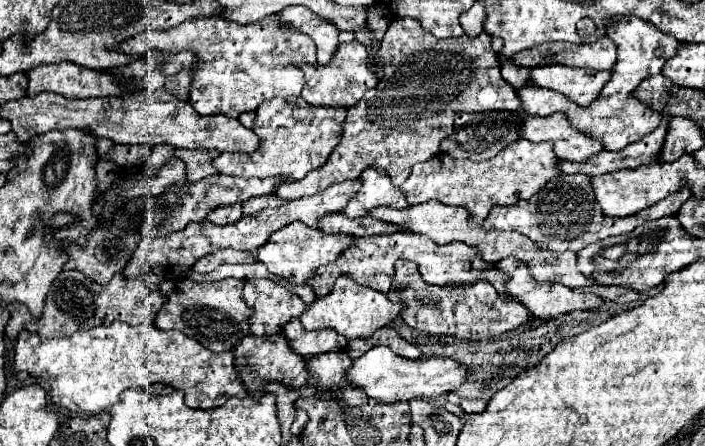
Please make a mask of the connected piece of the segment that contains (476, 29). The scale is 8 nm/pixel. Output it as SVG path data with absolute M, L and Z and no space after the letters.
M475 1L473 7L461 15L461 25L463 25L463 29L465 29L465 35L467 35L469 39L481 35L481 33L483 33L483 23L485 23L485 19L487 19L485 5L483 5L481 1Z

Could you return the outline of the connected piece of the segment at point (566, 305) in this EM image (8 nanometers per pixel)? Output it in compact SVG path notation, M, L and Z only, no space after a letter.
M505 257L505 259L497 261L495 265L497 265L497 269L505 271L505 275L509 277L509 281L505 283L505 295L517 299L519 303L525 303L525 307L539 319L555 319L559 315L565 315L565 313L571 313L577 309L589 311L589 309L597 309L603 305L603 299L593 293L583 293L583 291L575 291L569 287L561 287L559 283L553 283L553 285L533 283L533 279L529 279L529 267L525 267L525 263L521 263L519 259Z

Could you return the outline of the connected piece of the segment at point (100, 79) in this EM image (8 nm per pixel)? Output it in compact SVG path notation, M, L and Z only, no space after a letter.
M75 63L41 65L27 73L29 85L27 95L35 97L43 91L59 93L67 99L89 99L89 97L111 97L125 93L123 85L101 71L93 71Z

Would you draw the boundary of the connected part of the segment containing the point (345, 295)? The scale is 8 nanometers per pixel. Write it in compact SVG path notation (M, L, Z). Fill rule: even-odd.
M337 279L333 291L325 295L325 299L315 299L313 305L307 307L307 311L301 315L301 323L307 331L315 329L335 329L339 335L347 339L357 339L357 337L371 337L377 329L393 325L397 315L401 313L401 303L391 303L383 293L363 287L359 283L353 283L353 279Z

